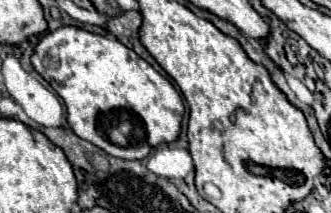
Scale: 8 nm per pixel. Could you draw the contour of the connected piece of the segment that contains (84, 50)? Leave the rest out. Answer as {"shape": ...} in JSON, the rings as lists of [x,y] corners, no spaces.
{"shape":[[[62,26],[38,42],[32,64],[64,100],[74,134],[106,154],[144,160],[152,148],[178,140],[184,118],[182,96],[166,76],[116,38]]]}

